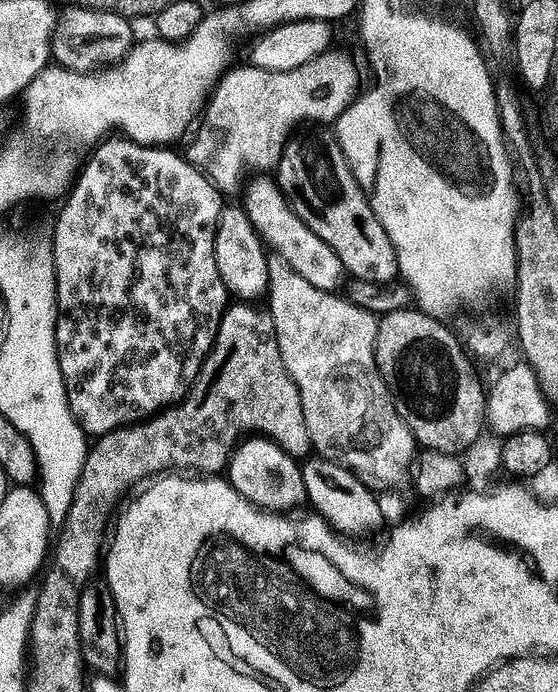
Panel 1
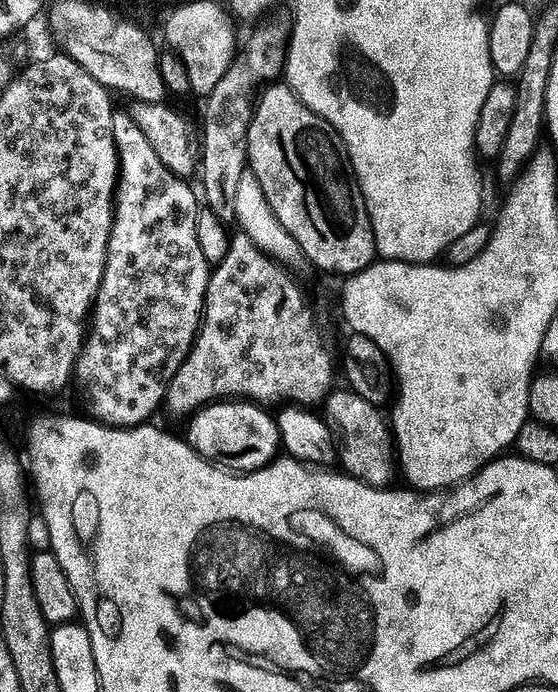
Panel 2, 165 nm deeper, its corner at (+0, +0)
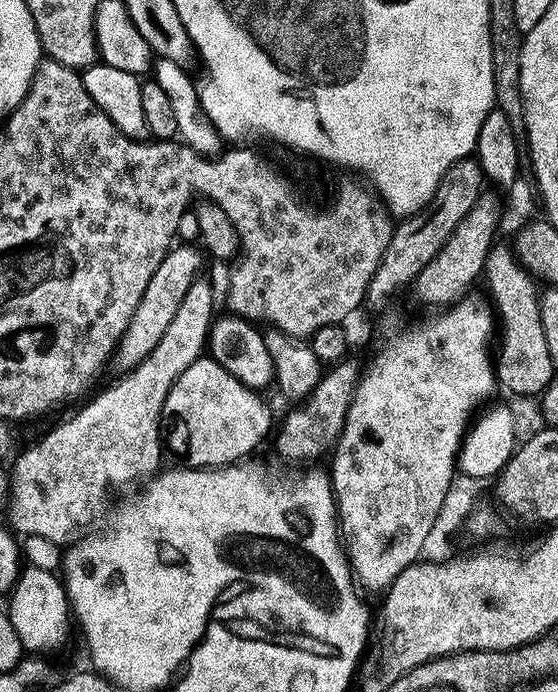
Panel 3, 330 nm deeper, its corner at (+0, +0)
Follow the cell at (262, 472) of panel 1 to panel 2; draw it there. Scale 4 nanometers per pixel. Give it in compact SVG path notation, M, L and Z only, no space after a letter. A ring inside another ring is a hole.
M243 399L206 404L191 417L192 425L188 428L186 439L192 449L210 464L237 474L256 472L271 464L282 452L280 431L273 413L268 412L271 411Z

